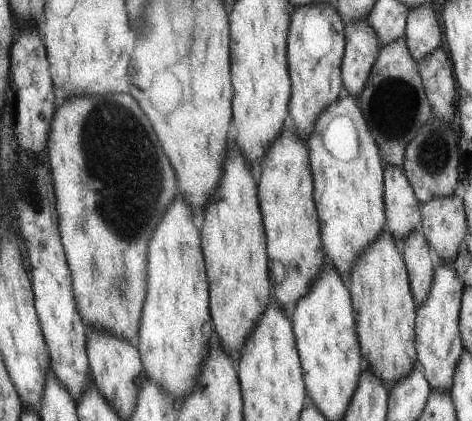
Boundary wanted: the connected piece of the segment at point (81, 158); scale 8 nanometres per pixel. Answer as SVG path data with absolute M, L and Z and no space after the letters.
M73 95L62 98L62 105L56 105L56 111L52 113L52 119L48 123L48 137L46 139L47 164L49 165L53 192L55 195L55 209L57 212L57 228L63 251L65 262L70 270L71 286L75 300L76 310L80 315L82 323L92 329L106 331L108 335L120 337L128 343L136 345L138 328L140 323L142 304L146 295L146 247L152 237L152 232L156 223L162 219L162 213L166 211L168 203L172 203L174 195L174 171L168 165L168 159L162 155L160 145L156 143L156 135L150 127L150 121L146 115L140 111L136 101L130 95Z

